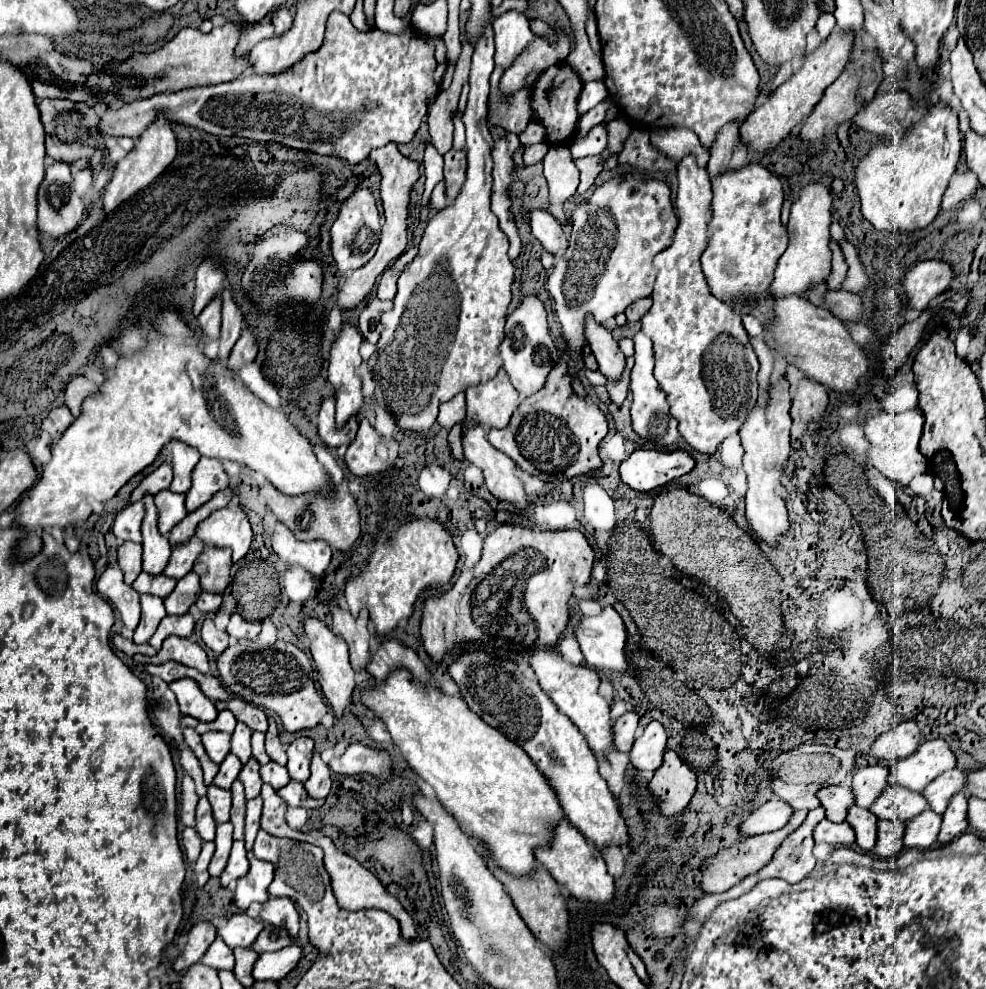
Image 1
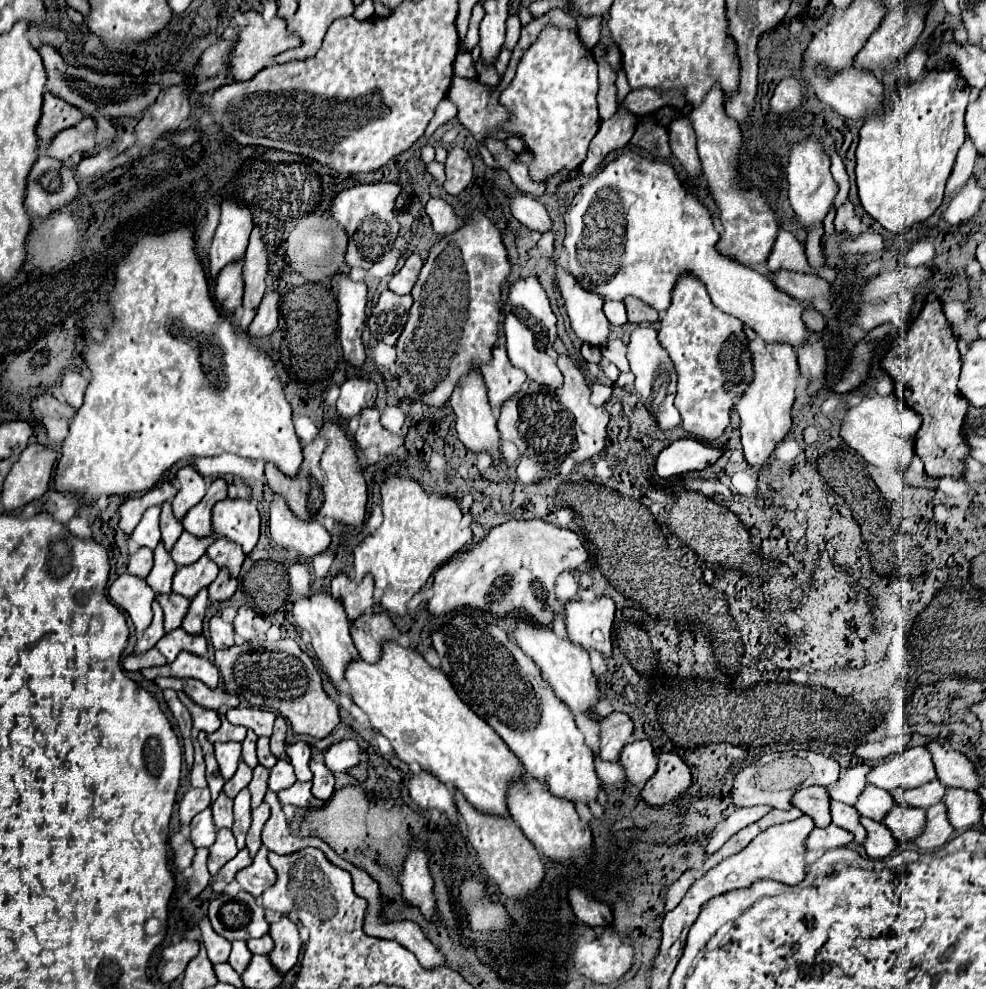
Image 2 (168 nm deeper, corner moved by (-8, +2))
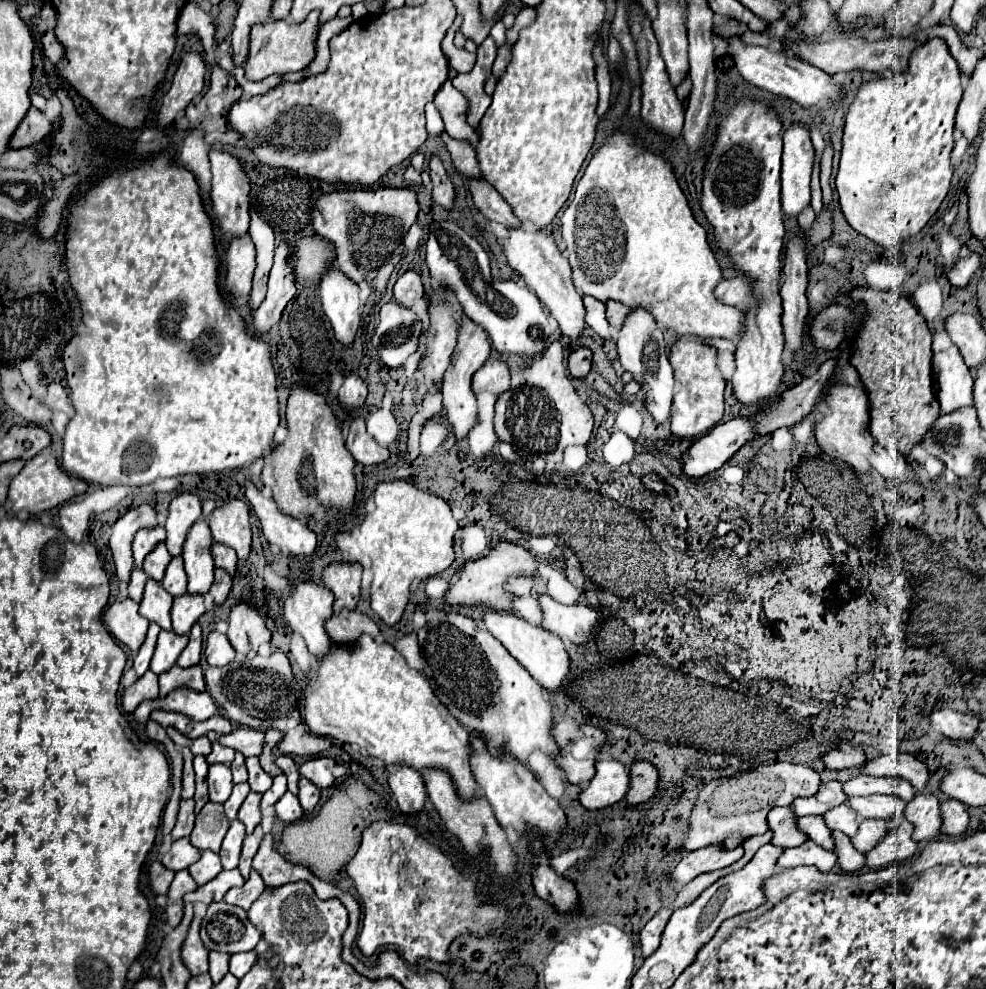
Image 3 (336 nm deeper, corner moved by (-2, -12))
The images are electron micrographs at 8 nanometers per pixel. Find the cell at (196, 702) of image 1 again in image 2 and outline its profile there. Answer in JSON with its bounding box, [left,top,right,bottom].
[179,692,221,732]

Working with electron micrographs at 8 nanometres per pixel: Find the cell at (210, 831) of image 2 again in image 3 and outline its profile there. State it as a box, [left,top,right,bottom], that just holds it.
[161,838,201,872]

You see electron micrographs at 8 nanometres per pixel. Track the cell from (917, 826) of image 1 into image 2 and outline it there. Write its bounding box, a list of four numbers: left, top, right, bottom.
[883,806,925,842]

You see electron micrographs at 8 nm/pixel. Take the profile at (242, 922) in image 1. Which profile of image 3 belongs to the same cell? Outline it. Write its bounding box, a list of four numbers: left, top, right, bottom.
[201,900,261,954]

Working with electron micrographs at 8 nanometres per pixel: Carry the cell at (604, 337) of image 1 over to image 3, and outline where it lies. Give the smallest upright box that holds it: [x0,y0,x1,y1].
[501,228,585,340]

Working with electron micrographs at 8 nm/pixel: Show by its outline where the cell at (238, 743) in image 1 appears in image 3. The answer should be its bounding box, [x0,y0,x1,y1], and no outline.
[231,752,247,784]

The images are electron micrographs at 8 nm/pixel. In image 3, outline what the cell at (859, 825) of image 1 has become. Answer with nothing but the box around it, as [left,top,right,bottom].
[797,816,835,850]

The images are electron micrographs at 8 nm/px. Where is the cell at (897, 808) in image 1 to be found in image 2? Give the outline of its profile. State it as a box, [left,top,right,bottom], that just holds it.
[855,786,893,820]

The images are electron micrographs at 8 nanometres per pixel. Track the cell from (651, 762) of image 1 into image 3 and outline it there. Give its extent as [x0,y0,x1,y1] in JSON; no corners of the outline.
[579,760,629,810]

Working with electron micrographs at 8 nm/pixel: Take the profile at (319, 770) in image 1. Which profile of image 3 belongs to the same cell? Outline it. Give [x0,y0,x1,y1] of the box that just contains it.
[297,778,321,812]

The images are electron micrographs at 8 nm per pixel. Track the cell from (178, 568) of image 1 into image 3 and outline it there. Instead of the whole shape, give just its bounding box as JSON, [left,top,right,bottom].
[171,594,205,634]

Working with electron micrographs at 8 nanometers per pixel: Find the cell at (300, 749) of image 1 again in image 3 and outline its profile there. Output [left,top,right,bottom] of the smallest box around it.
[275,756,299,794]

